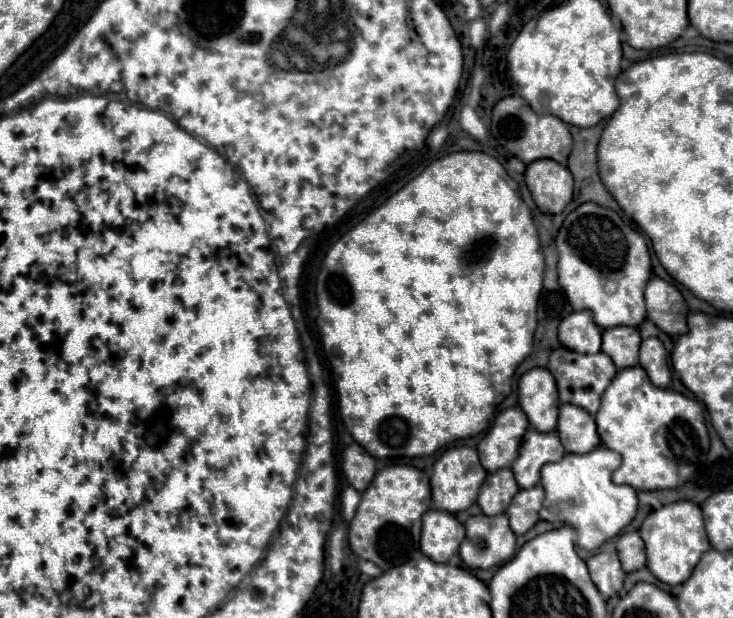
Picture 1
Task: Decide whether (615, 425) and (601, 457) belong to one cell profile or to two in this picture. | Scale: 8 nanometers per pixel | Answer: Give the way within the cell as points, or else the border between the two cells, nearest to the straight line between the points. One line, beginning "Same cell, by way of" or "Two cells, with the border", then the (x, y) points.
Two cells, with the border (602, 444), (619, 453), (620, 458), (622, 458), (620, 467), (613, 473), (613, 483), (628, 485), (638, 492)

